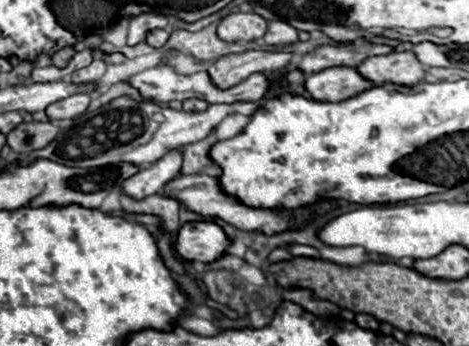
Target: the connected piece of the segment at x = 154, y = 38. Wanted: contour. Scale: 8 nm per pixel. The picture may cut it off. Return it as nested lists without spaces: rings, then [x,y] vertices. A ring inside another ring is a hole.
[[[151,30],[151,32],[147,32],[147,40],[145,42],[149,46],[153,46],[153,48],[161,48],[167,42],[167,38],[169,38],[167,30]]]

